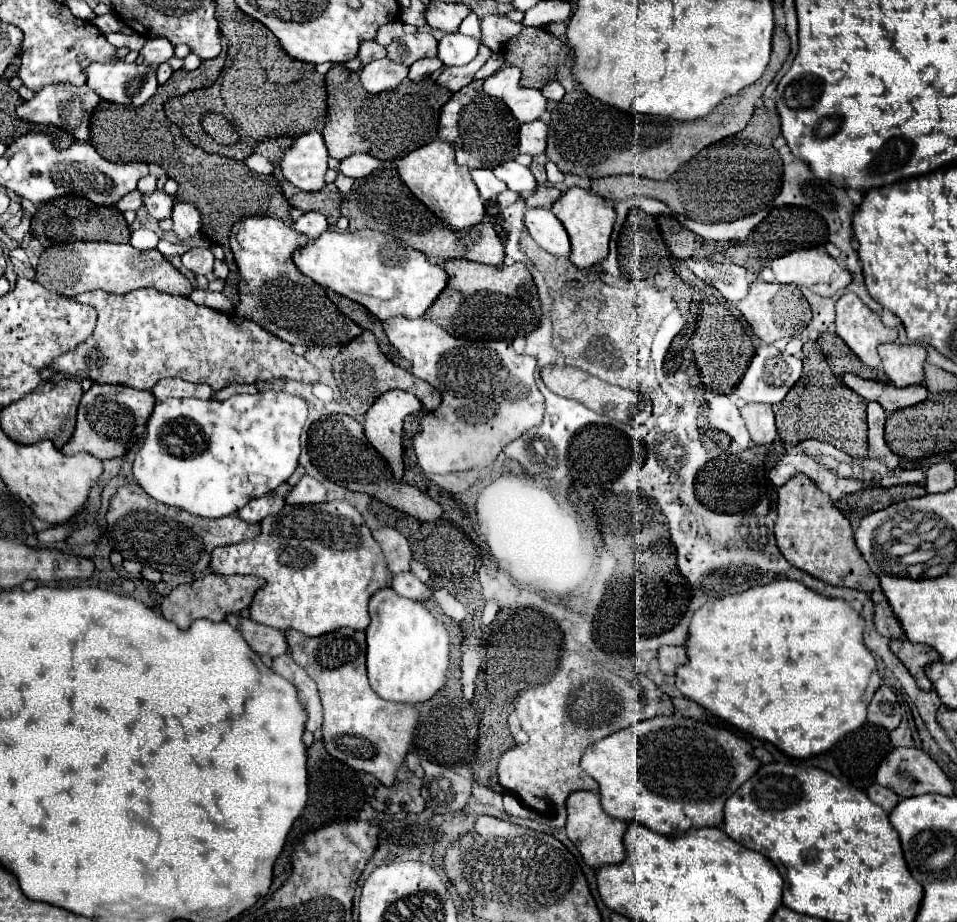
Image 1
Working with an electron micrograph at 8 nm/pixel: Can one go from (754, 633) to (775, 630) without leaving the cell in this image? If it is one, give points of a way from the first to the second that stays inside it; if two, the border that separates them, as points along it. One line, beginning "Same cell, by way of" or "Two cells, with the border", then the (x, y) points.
Same cell, by way of (764, 632)

